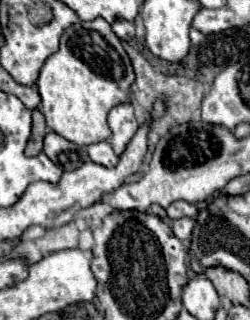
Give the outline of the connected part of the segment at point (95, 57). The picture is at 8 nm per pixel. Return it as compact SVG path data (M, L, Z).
M104 19L80 21L64 31L60 49L50 55L40 69L36 87L42 95L40 111L52 131L76 145L92 145L112 135L106 117L108 111L126 101L134 71L120 39Z

